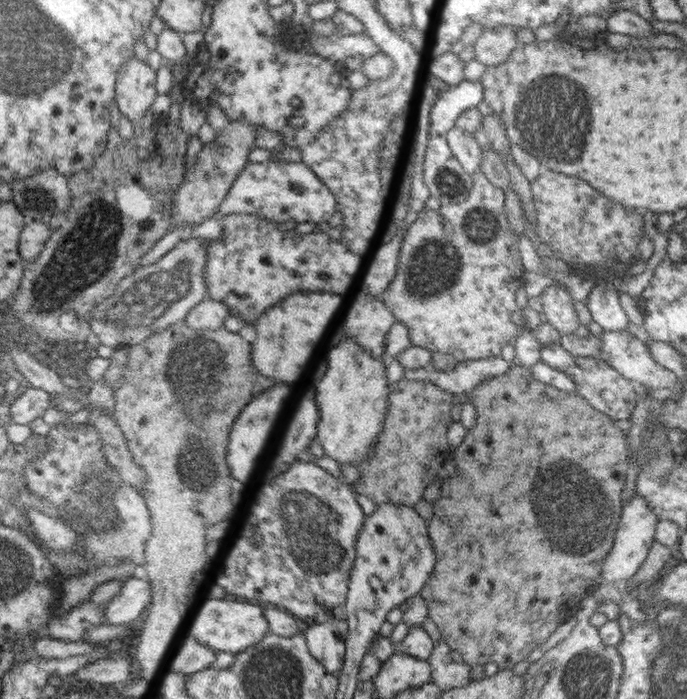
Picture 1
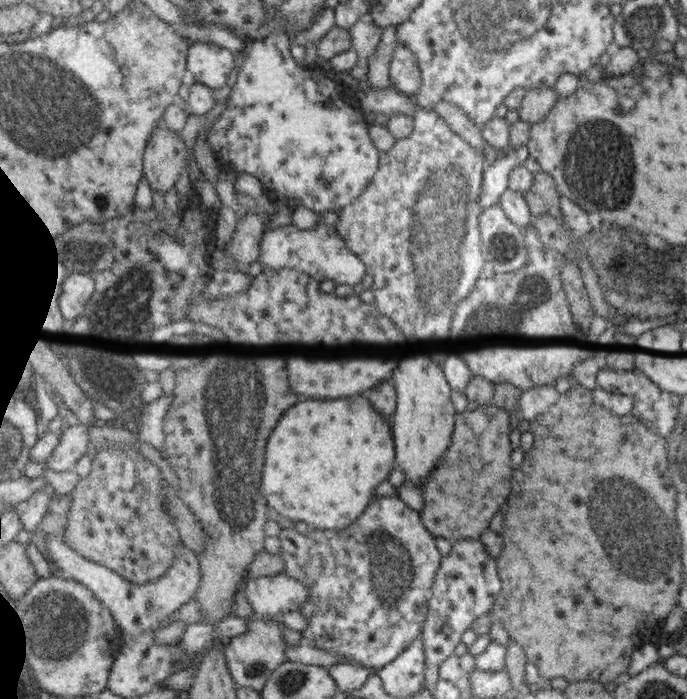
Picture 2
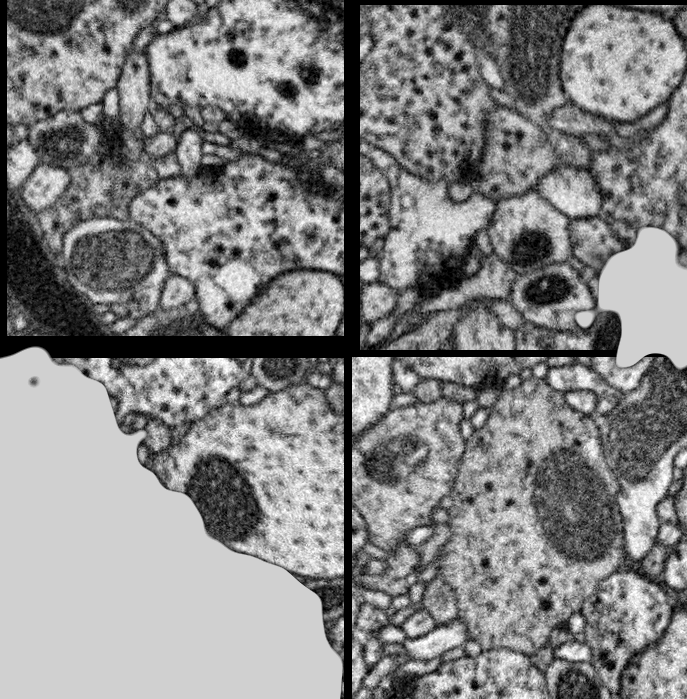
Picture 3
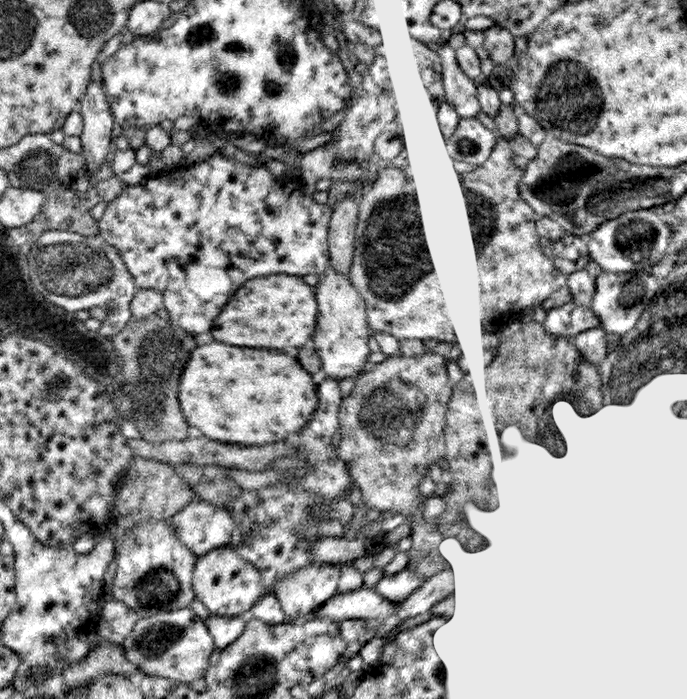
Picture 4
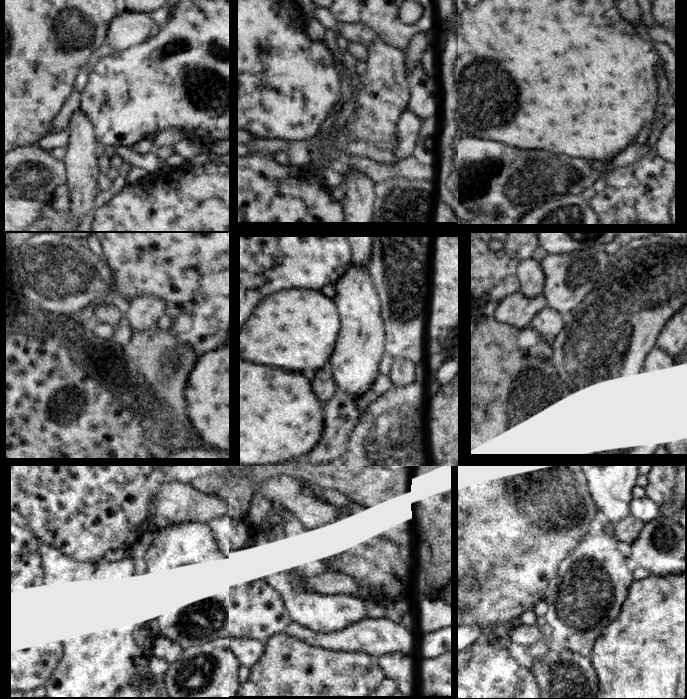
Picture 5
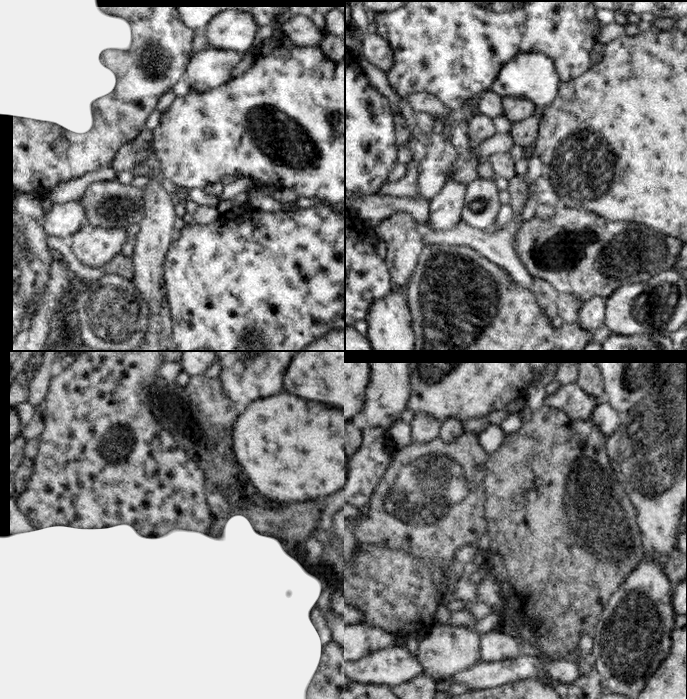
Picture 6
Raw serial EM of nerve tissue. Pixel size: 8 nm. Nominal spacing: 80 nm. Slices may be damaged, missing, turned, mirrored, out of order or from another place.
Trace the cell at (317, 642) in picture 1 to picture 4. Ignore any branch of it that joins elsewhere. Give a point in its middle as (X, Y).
(305, 592)

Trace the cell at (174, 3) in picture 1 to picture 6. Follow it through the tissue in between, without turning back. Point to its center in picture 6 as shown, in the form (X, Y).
(236, 31)

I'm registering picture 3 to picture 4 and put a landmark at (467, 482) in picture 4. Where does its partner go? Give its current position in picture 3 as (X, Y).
(474, 529)

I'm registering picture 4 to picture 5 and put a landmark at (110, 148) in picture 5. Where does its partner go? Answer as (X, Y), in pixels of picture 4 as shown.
(123, 139)

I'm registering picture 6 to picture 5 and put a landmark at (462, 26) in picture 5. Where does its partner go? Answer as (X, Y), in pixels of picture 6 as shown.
(570, 91)

